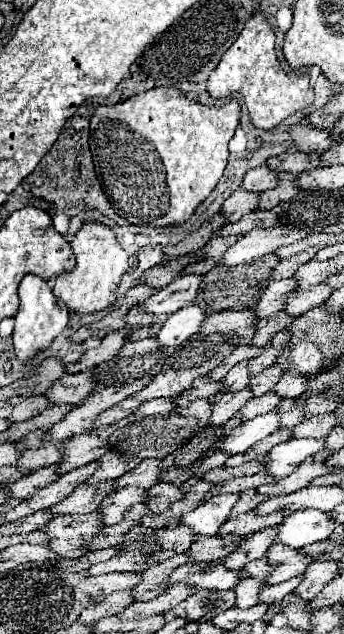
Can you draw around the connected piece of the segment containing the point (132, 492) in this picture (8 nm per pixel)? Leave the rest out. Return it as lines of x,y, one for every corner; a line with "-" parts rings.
139,486
121,488
119,492
115,492
109,498
105,498
105,502
101,504
99,512
105,516
105,524
121,524
123,516
135,504
145,504
147,500
149,500
149,494
147,494
145,488
139,488

